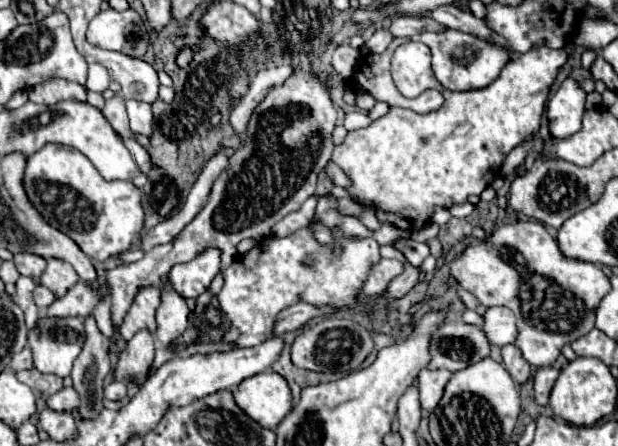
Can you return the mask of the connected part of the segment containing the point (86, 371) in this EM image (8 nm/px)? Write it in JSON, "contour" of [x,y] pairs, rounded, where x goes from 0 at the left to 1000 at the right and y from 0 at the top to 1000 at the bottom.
{"contour":[[[149,711],[139,715],[139,769],[120,809],[117,854],[129,890],[129,939],[152,939],[168,917],[168,845],[178,836],[175,760],[159,742]]]}

